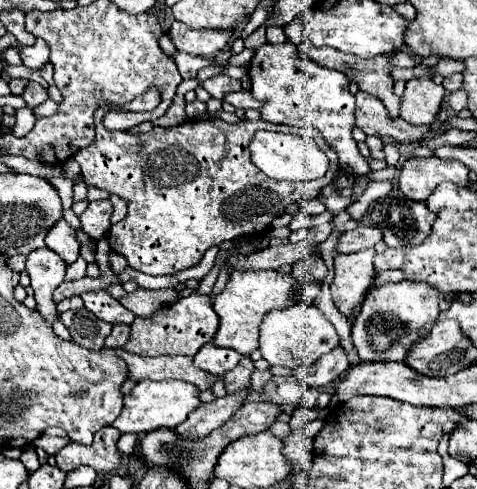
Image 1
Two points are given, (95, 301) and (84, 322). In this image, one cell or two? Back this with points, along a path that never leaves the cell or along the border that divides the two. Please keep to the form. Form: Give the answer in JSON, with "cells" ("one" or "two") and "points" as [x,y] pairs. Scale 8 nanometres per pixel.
{"cells":"two","points":[[84,307],[89,312],[92,312],[93,316],[96,316],[100,321],[105,321],[113,326]]}

